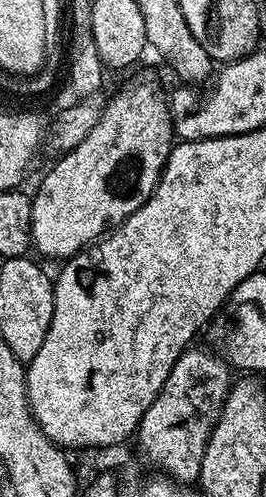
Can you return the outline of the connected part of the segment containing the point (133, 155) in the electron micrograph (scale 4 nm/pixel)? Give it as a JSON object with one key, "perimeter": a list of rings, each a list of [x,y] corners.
{"perimeter":[[[138,83],[135,87],[126,87],[123,91],[118,91],[109,96],[106,108],[100,121],[92,127],[92,131],[84,137],[84,141],[71,151],[65,152],[57,161],[58,164],[47,173],[42,179],[42,184],[38,187],[38,192],[32,195],[32,217],[30,218],[30,237],[32,240],[33,250],[39,251],[42,255],[47,255],[50,259],[58,259],[57,261],[65,261],[71,255],[77,255],[79,251],[91,246],[95,241],[103,238],[111,229],[124,222],[132,213],[136,213],[136,209],[140,209],[140,205],[144,205],[148,201],[148,197],[154,191],[154,186],[158,184],[158,180],[162,177],[162,168],[166,166],[166,158],[170,156],[170,148],[174,146],[176,136],[174,134],[174,123],[170,119],[170,104],[165,94],[161,95],[156,88],[150,83]]]}

